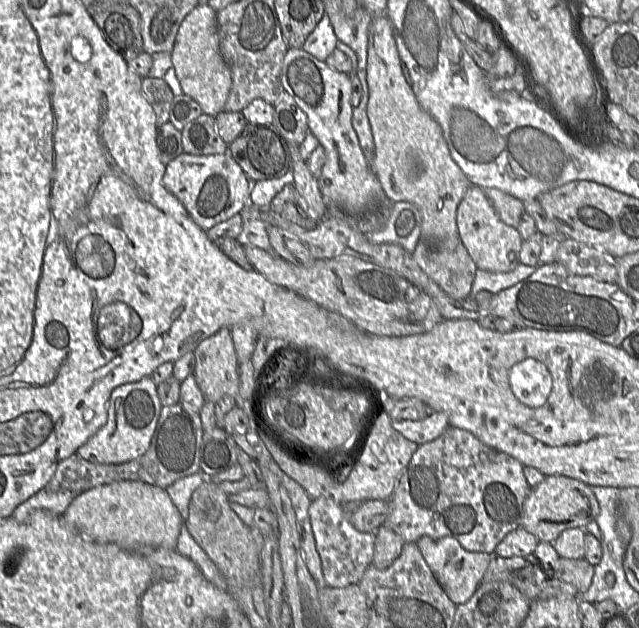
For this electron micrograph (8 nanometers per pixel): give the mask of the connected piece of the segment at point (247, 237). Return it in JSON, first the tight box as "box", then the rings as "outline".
{"box":[236,202,273,252],"outline":[[[248,202],[239,214],[242,217],[242,230],[236,238],[237,241],[243,246],[252,245],[273,252],[260,208]]]}

